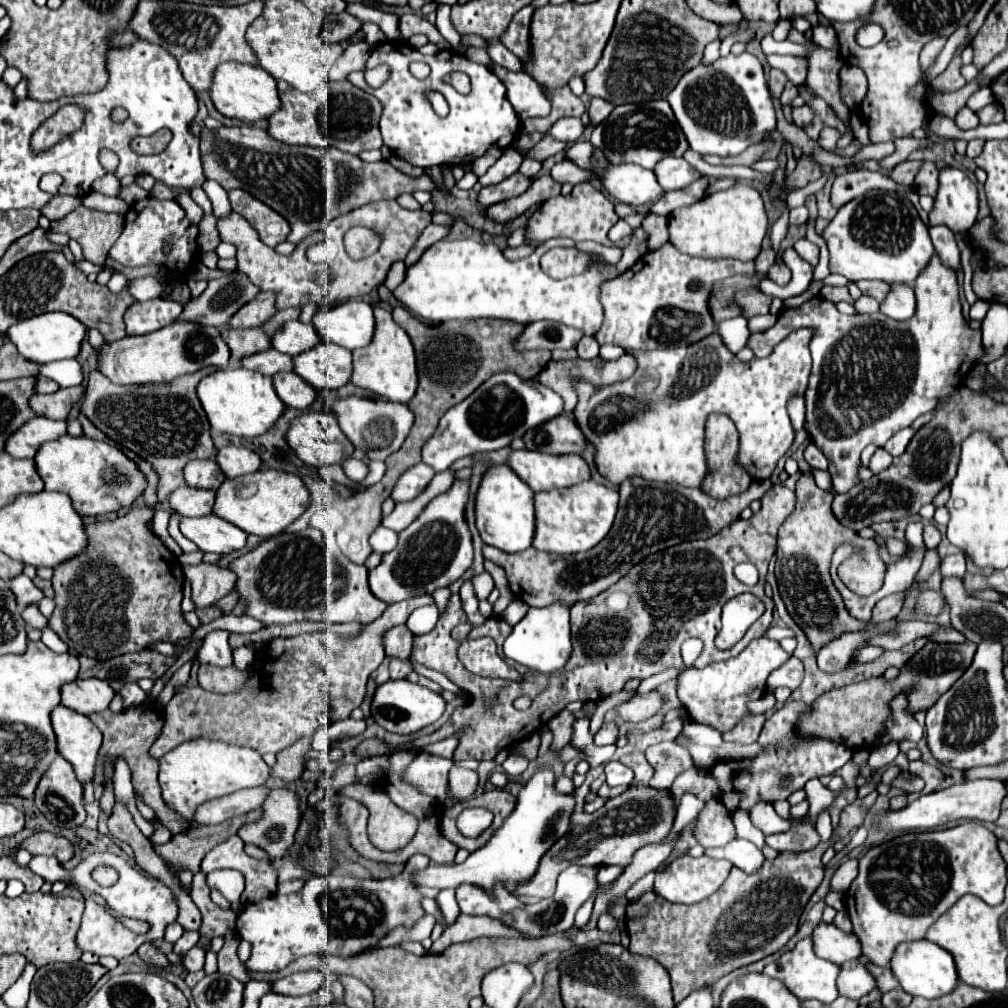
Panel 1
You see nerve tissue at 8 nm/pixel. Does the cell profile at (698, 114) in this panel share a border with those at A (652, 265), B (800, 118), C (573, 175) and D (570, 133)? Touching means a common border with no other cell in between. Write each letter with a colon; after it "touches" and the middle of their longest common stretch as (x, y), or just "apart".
A: apart
B: apart
C: apart
D: apart

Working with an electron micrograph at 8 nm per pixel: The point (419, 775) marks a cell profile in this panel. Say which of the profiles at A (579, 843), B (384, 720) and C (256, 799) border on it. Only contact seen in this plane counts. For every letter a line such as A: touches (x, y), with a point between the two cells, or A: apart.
A: apart
B: apart
C: apart

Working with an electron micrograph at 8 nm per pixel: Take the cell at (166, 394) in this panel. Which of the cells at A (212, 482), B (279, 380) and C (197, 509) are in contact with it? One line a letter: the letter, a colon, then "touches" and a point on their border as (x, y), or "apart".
A: touches (190, 460)
B: apart
C: touches (173, 490)

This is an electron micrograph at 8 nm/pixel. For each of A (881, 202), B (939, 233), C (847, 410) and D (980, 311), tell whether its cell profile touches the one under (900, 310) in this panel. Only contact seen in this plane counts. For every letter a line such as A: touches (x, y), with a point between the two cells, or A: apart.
A: touches (901, 282)
B: apart
C: touches (908, 318)
D: apart

